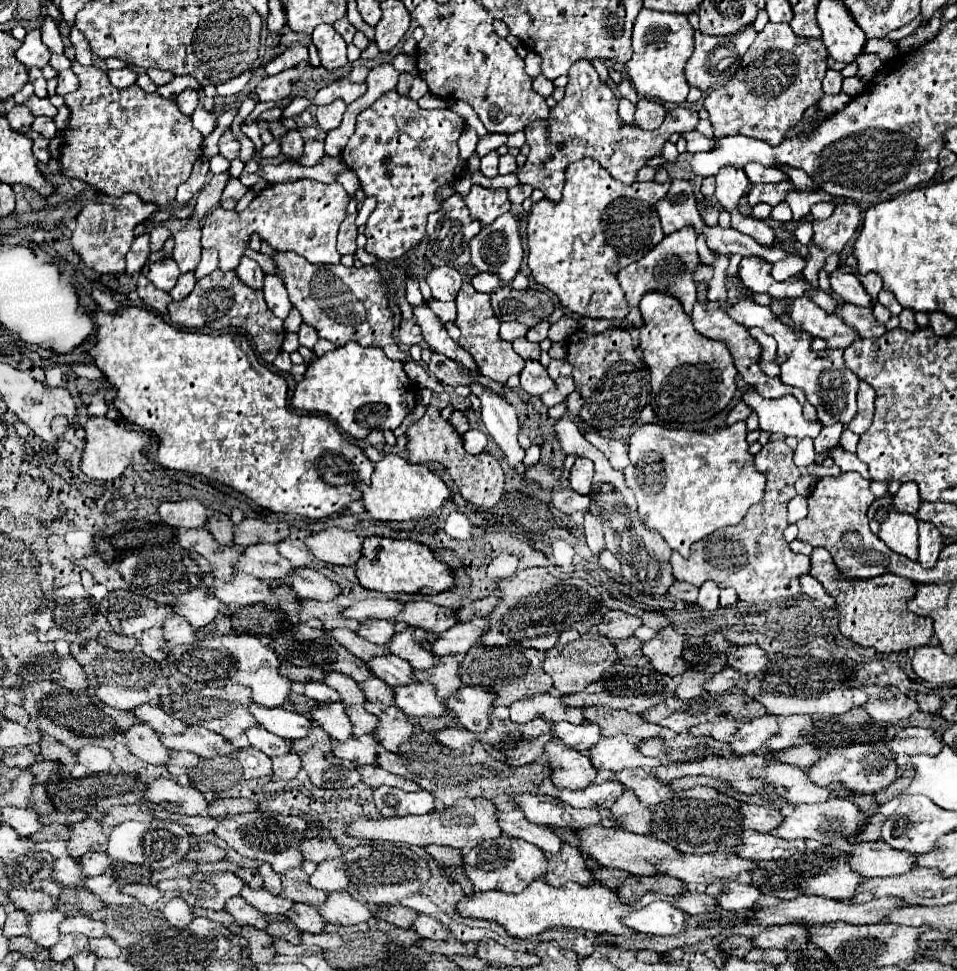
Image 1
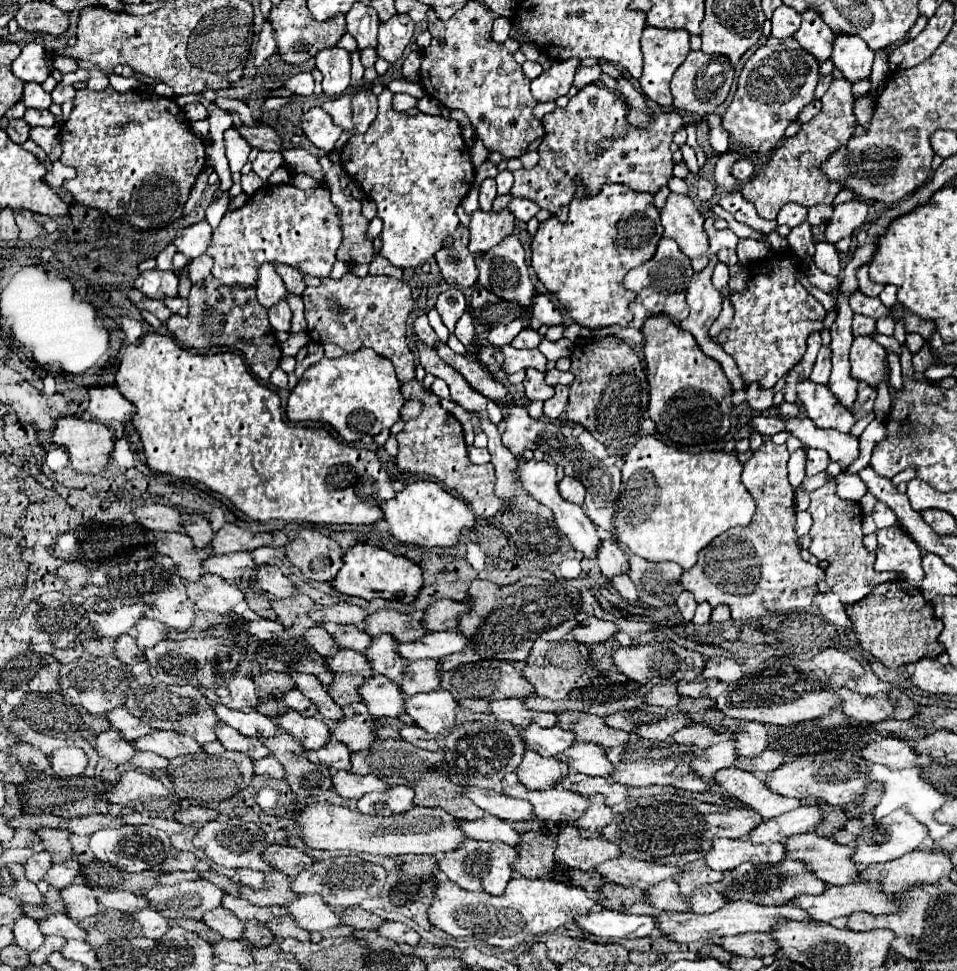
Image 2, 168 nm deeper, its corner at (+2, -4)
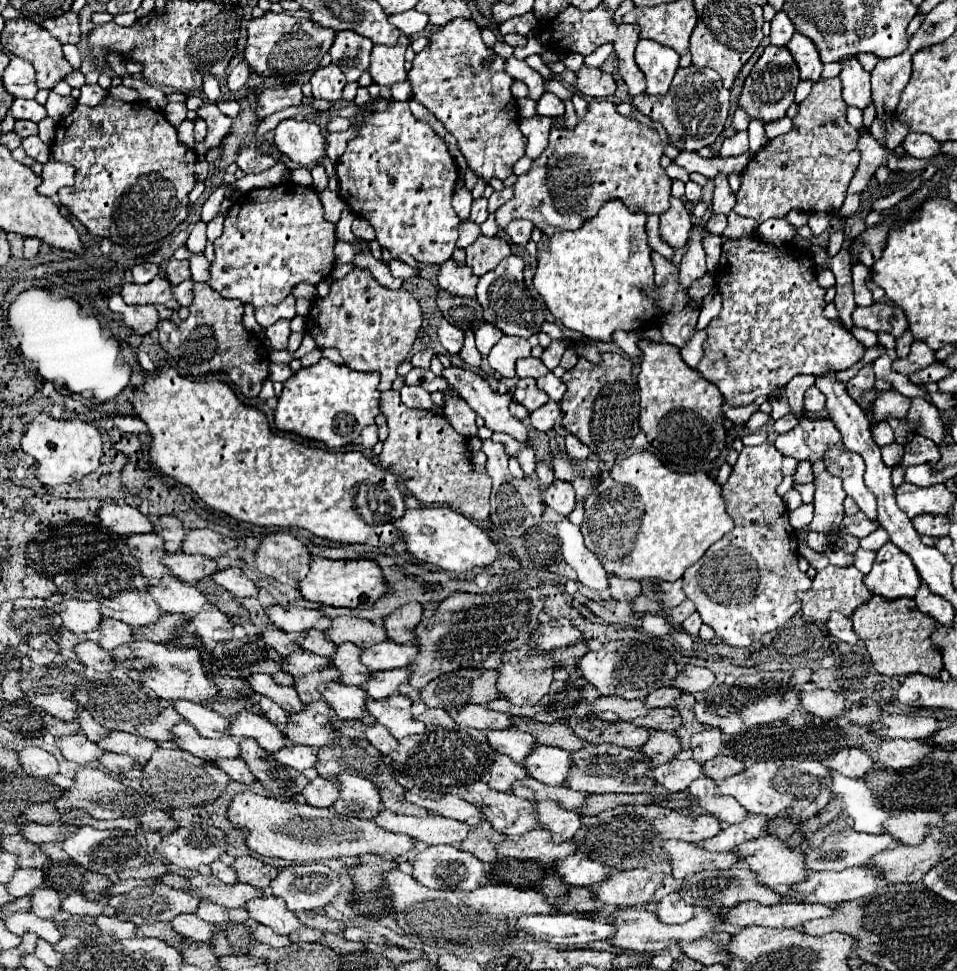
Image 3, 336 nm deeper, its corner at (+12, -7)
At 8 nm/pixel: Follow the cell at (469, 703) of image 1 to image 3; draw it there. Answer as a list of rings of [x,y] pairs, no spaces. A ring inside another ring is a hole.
[[[394,694],[384,700],[368,700],[366,710],[368,716],[388,728],[388,732],[398,740],[424,732],[424,724],[412,718],[412,702],[402,694]]]

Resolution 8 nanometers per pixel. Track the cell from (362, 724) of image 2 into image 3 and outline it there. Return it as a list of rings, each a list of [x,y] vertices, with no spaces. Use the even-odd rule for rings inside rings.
[[[322,700],[304,704],[300,712],[288,716],[288,724],[282,732],[292,744],[306,744],[312,748],[320,748],[330,744],[338,736],[338,732],[330,728],[332,716],[334,712]]]

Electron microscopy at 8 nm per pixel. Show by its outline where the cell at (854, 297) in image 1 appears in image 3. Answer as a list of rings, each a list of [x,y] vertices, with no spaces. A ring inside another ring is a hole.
[[[876,302],[868,308],[856,306],[852,320],[858,328],[866,328],[870,332],[888,332],[894,338],[900,338],[908,330],[906,314],[898,306],[884,302]]]

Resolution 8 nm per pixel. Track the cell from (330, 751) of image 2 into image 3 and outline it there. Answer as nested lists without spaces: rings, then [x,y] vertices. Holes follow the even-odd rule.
[[[294,744],[284,746],[284,748],[280,748],[280,752],[274,752],[272,756],[274,756],[276,762],[280,762],[284,766],[290,766],[298,772],[316,766],[316,754],[308,746],[294,746]]]

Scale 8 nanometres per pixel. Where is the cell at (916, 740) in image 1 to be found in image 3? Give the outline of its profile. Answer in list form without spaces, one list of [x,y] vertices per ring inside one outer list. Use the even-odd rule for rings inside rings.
[[[842,748],[838,750],[834,756],[830,756],[824,762],[826,768],[830,768],[832,772],[838,772],[842,776],[848,778],[860,778],[864,776],[868,770],[876,768],[876,762],[870,758],[870,754],[862,752],[860,748]]]

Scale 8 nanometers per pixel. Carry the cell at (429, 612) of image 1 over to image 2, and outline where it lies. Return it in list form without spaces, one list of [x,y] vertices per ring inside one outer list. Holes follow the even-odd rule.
[[[376,611],[368,615],[364,631],[370,633],[372,637],[388,633],[394,635],[398,641],[418,641],[430,633],[422,625],[422,621],[400,611]]]

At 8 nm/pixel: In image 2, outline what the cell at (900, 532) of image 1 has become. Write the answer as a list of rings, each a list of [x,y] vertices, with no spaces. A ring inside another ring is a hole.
[[[898,525],[878,531],[876,547],[876,569],[878,571],[898,571],[912,587],[920,587],[924,571],[920,565],[922,551],[916,541],[906,535]]]

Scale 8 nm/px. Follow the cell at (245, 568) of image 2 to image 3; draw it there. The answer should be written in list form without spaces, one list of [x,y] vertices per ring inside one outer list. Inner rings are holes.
[[[174,552],[164,556],[164,566],[170,570],[172,576],[184,580],[188,584],[198,584],[208,580],[218,568],[210,558],[204,556],[190,556],[184,552]]]

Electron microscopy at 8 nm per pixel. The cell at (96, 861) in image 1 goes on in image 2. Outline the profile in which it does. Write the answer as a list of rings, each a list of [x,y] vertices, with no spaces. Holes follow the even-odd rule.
[[[66,861],[66,863],[58,863],[52,865],[44,877],[50,885],[64,889],[70,883],[84,883],[84,877],[80,873],[80,863],[78,861]]]

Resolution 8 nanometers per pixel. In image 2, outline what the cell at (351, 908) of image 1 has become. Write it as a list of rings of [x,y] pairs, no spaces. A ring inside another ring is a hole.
[[[300,895],[286,909],[306,931],[326,931],[342,925],[342,915],[336,913],[332,905],[326,905],[318,895]]]

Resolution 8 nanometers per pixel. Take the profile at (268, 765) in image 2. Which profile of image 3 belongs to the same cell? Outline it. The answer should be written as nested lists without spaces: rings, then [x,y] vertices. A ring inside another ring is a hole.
[[[232,758],[232,760],[216,760],[214,762],[220,770],[224,770],[234,782],[242,782],[242,784],[252,784],[256,778],[252,776],[252,772],[246,768],[246,764],[240,762],[240,758]]]

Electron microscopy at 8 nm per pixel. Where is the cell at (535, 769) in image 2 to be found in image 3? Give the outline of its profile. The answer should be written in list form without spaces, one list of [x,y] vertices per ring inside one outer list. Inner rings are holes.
[[[496,756],[496,760],[490,764],[488,768],[488,786],[496,788],[498,792],[508,792],[510,786],[516,780],[522,780],[526,776],[526,770],[516,764],[514,760],[510,760],[508,756]]]

